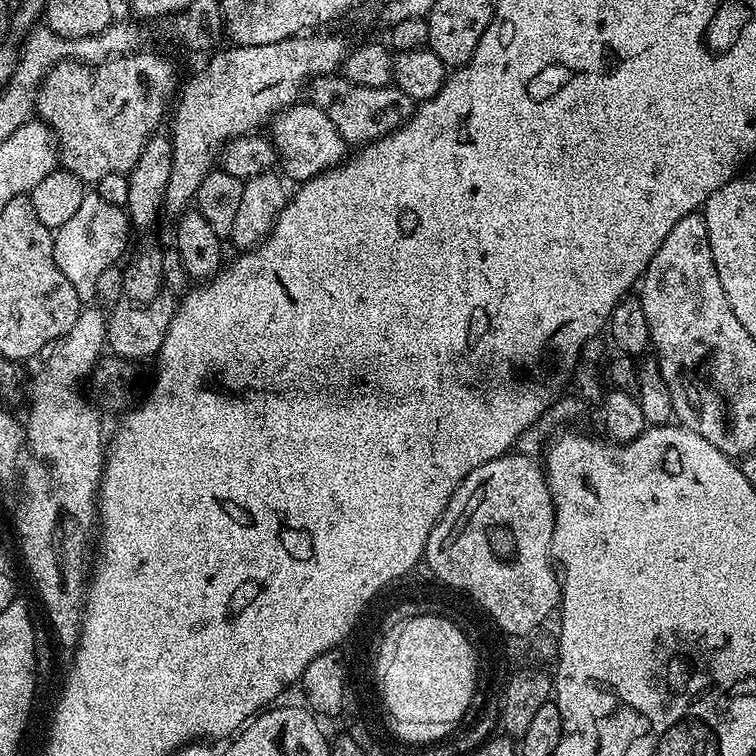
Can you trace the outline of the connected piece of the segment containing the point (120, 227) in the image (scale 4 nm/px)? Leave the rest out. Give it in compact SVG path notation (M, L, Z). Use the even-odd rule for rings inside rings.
M86 194L82 198L82 206L66 222L66 226L54 232L54 262L62 274L66 274L66 282L74 286L81 302L92 302L96 296L96 287L107 268L116 264L116 259L124 252L128 244L130 221L127 211L116 204L111 204L104 196Z

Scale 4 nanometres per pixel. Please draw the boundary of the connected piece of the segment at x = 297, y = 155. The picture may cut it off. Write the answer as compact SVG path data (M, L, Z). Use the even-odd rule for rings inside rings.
M297 102L290 108L282 109L272 117L271 128L270 139L276 149L279 167L284 167L283 175L289 181L312 180L343 163L346 158L346 142L338 134L334 122L330 122L330 118L326 118L326 114L322 114L322 110L311 102Z

